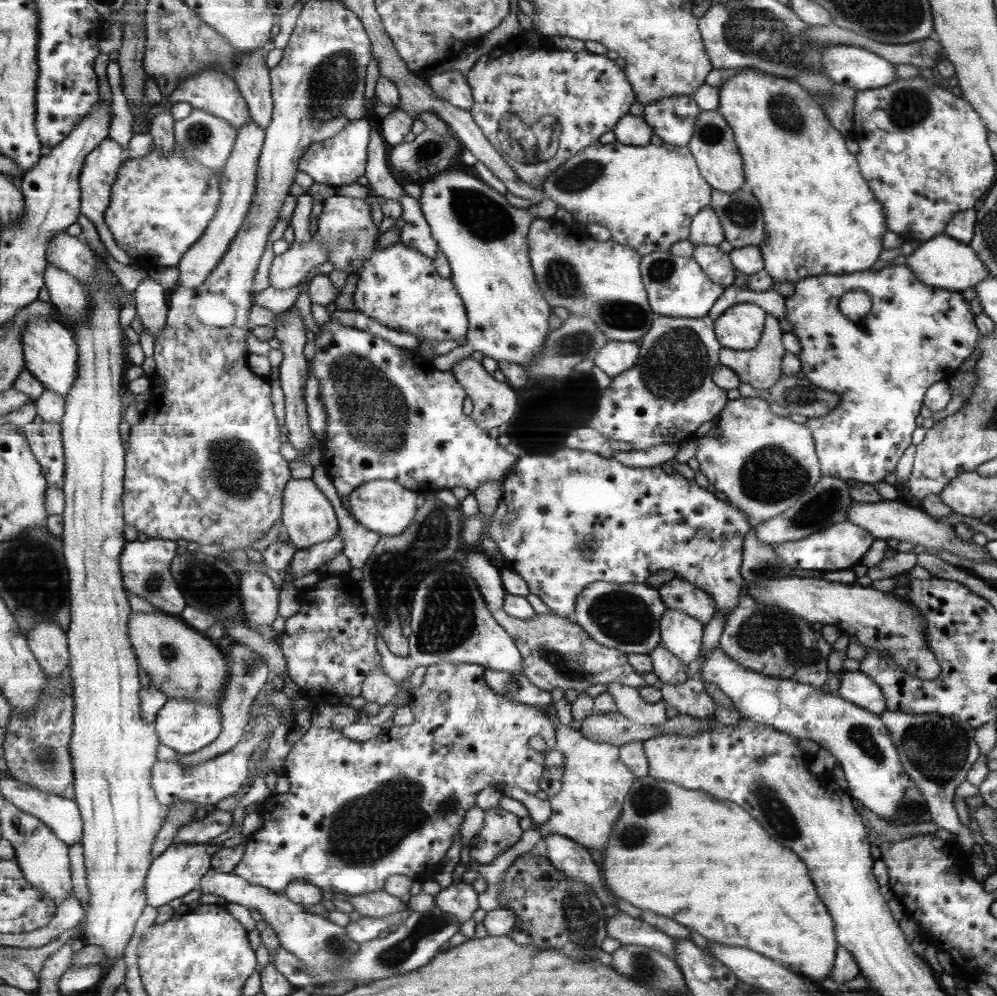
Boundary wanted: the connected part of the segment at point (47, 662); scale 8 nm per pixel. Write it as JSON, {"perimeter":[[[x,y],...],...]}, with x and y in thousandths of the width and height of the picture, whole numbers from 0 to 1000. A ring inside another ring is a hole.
{"perimeter":[[[41,624],[29,635],[29,646],[48,679],[62,679],[71,670],[69,636],[59,627]]]}

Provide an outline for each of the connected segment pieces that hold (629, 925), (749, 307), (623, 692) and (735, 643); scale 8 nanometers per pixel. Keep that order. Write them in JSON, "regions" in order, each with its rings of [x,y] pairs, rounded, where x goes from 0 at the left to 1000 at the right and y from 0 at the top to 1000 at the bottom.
{"regions":[[[[621,915],[610,923],[608,933],[613,942],[621,944],[624,949],[642,949],[659,953],[679,965],[679,956],[675,942],[669,940],[662,933],[649,928],[643,922],[635,922]]],[[[745,302],[728,309],[717,321],[719,340],[729,350],[749,352],[759,348],[770,314],[763,306]]],[[[615,685],[608,687],[609,694],[616,700],[619,714],[632,723],[648,729],[666,727],[672,718],[668,705],[648,705],[639,691]]],[[[742,606],[728,621],[721,646],[726,651],[725,655],[736,657],[740,665],[756,665],[761,674],[772,679],[794,682],[820,692],[830,681],[829,665],[835,648],[826,643],[823,634],[815,632],[814,627],[805,622],[804,618],[786,614],[777,606]]]]}

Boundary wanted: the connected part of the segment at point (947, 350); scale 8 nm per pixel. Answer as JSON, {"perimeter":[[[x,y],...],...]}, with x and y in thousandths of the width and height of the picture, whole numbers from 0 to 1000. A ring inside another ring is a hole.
{"perimeter":[[[909,265],[892,266],[877,273],[868,271],[845,277],[839,277],[837,275],[812,277],[797,284],[797,288],[797,294],[788,300],[788,320],[796,326],[796,330],[794,330],[793,333],[800,337],[804,346],[801,360],[803,361],[805,378],[810,381],[812,386],[818,387],[818,390],[828,392],[828,394],[835,394],[837,398],[839,398],[839,396],[843,398],[843,403],[841,403],[843,406],[841,406],[839,411],[832,413],[828,418],[810,421],[807,426],[808,430],[815,435],[816,442],[818,443],[818,452],[823,464],[823,473],[830,478],[841,479],[848,484],[858,482],[861,483],[861,485],[876,487],[877,485],[887,483],[887,480],[889,480],[891,476],[898,474],[903,460],[905,460],[911,448],[915,446],[913,440],[915,440],[917,430],[921,428],[921,426],[919,426],[919,420],[921,420],[921,414],[923,414],[923,410],[925,410],[925,400],[927,400],[927,396],[929,396],[937,386],[943,383],[949,383],[949,380],[951,380],[953,376],[958,376],[957,371],[959,371],[969,359],[972,359],[973,355],[980,349],[984,335],[981,333],[979,324],[977,323],[979,316],[973,313],[972,303],[965,298],[964,293],[953,293],[947,289],[929,286]],[[856,291],[870,293],[875,300],[875,307],[872,314],[862,322],[853,321],[842,311],[844,299],[850,293],[855,293]]]}

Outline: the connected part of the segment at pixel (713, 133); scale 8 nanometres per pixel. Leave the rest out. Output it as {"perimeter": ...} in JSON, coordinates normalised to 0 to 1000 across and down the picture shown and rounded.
{"perimeter":[[[703,110],[698,122],[698,132],[689,148],[699,160],[703,176],[715,191],[733,194],[748,188],[745,158],[739,148],[737,134],[727,117],[719,110]]]}

